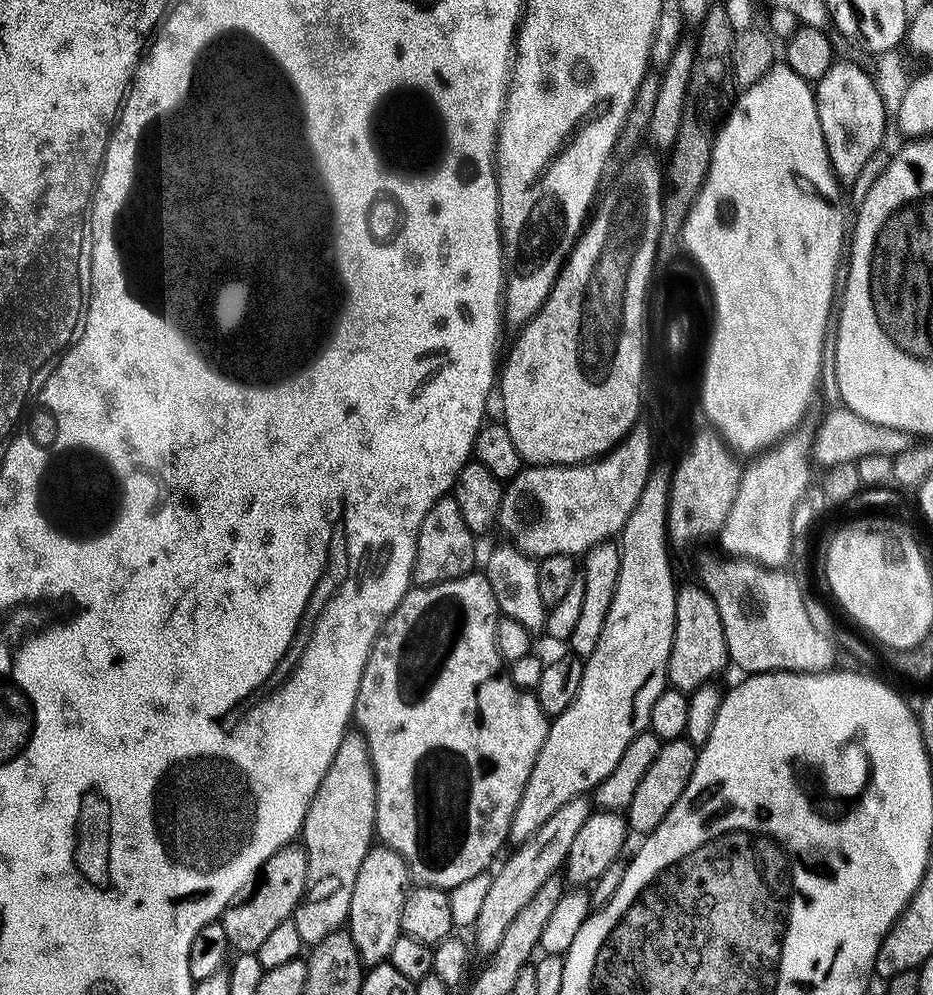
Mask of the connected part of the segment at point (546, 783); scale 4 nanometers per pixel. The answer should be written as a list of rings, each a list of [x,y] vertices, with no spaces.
[[[653,467],[637,505],[630,511],[624,528],[618,533],[620,565],[618,582],[614,586],[614,602],[610,602],[610,610],[606,613],[606,622],[602,625],[598,646],[594,646],[594,654],[583,661],[582,686],[578,686],[574,702],[570,702],[570,706],[566,706],[566,710],[562,710],[562,714],[555,716],[548,725],[546,742],[542,742],[542,750],[530,770],[526,790],[522,790],[518,810],[514,810],[514,818],[510,822],[509,845],[525,844],[554,815],[554,810],[562,810],[566,802],[591,793],[593,788],[604,781],[606,774],[618,766],[618,758],[622,758],[626,746],[630,746],[637,734],[648,728],[650,710],[654,710],[654,702],[658,702],[668,684],[678,591],[678,580],[672,577],[672,556],[668,553],[668,491],[671,488],[669,469]]]

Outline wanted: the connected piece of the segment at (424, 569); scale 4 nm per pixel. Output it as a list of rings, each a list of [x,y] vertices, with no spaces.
[[[442,496],[422,518],[422,526],[416,539],[416,561],[412,567],[412,578],[417,585],[441,584],[447,580],[457,580],[473,571],[476,560],[477,537],[462,519],[455,496]]]

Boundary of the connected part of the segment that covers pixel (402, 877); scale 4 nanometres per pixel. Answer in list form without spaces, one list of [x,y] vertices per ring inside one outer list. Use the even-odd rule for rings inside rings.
[[[369,848],[366,858],[362,858],[362,867],[358,869],[354,894],[350,894],[350,910],[346,921],[346,931],[365,965],[385,963],[394,942],[398,942],[402,934],[402,902],[406,902],[409,887],[410,873],[406,862],[393,848]]]

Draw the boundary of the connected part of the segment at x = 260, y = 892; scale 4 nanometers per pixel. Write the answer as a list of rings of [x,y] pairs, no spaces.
[[[293,842],[279,848],[261,868],[260,875],[251,889],[252,897],[245,904],[236,902],[225,908],[224,915],[218,921],[226,930],[229,949],[237,953],[256,953],[258,946],[262,946],[262,942],[281,922],[293,919],[296,907],[299,906],[307,888],[308,856],[303,847]]]

